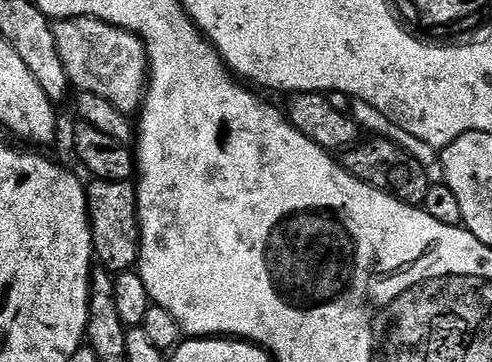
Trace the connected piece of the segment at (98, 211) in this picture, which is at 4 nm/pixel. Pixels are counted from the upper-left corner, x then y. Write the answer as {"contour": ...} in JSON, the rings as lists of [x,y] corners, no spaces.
{"contour":[[[96,178],[87,183],[86,189],[92,249],[99,265],[113,272],[131,271],[140,260],[140,212],[136,186],[128,180],[119,182]]]}

